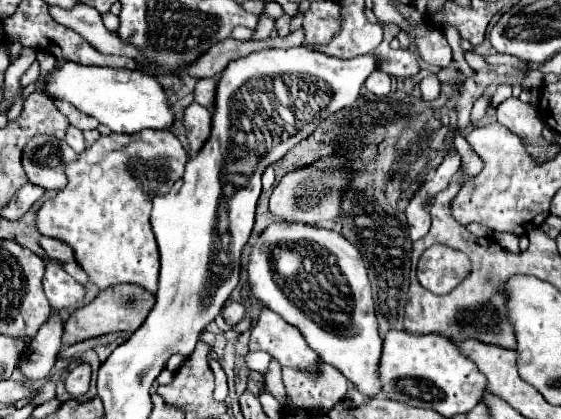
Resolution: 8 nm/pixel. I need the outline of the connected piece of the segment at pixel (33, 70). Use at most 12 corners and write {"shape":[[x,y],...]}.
{"shape":[[35,60],[22,75],[20,83],[25,88],[40,75],[39,62]]}

